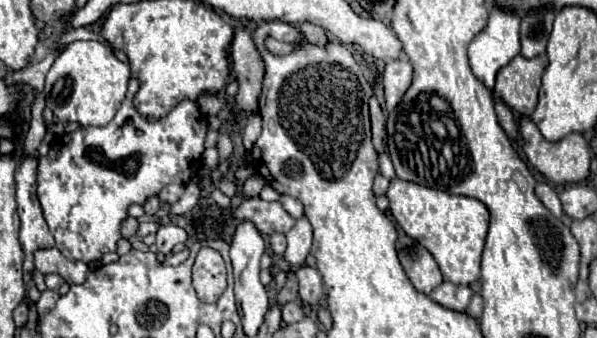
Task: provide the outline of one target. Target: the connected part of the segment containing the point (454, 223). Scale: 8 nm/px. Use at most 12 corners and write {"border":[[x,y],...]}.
{"border":[[391,180],[391,214],[449,282],[481,278],[481,200]]}

